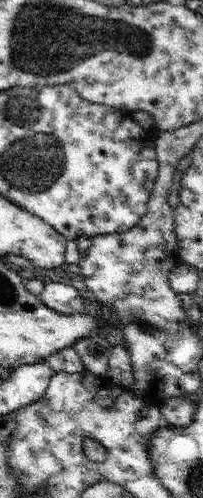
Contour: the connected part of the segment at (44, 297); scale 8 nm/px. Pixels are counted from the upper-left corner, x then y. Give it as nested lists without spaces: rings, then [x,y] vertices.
[[[47,283],[38,298],[50,310],[61,315],[75,315],[83,313],[84,300],[73,286],[62,283]]]

